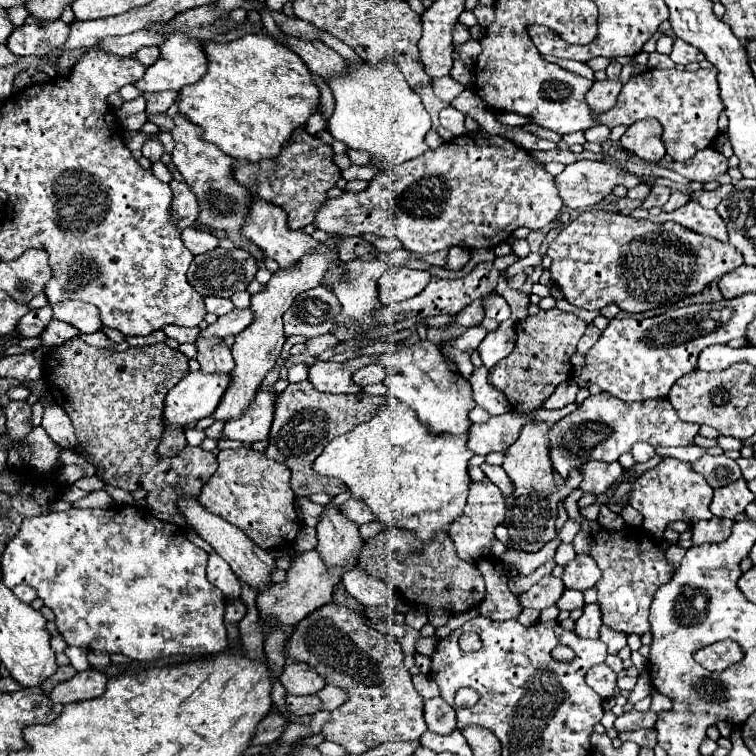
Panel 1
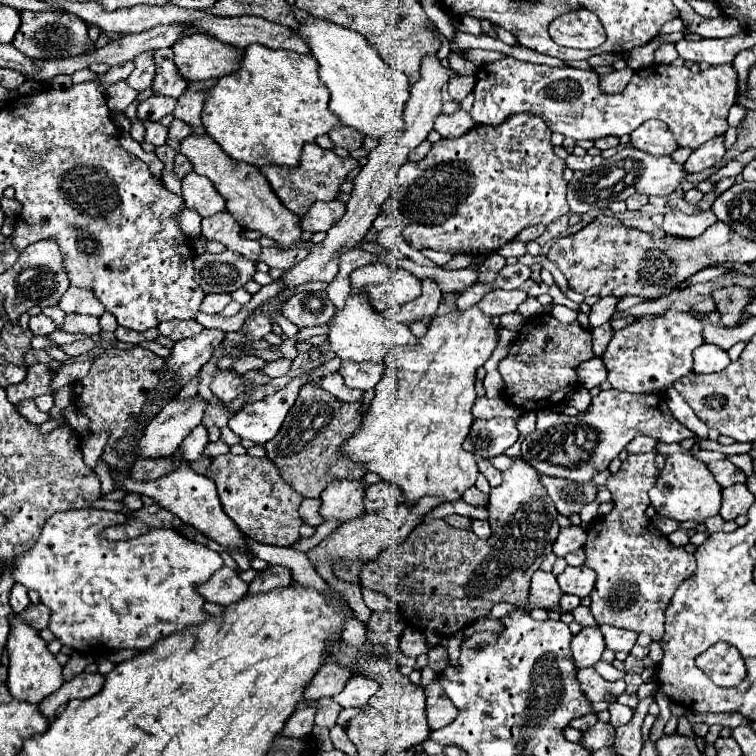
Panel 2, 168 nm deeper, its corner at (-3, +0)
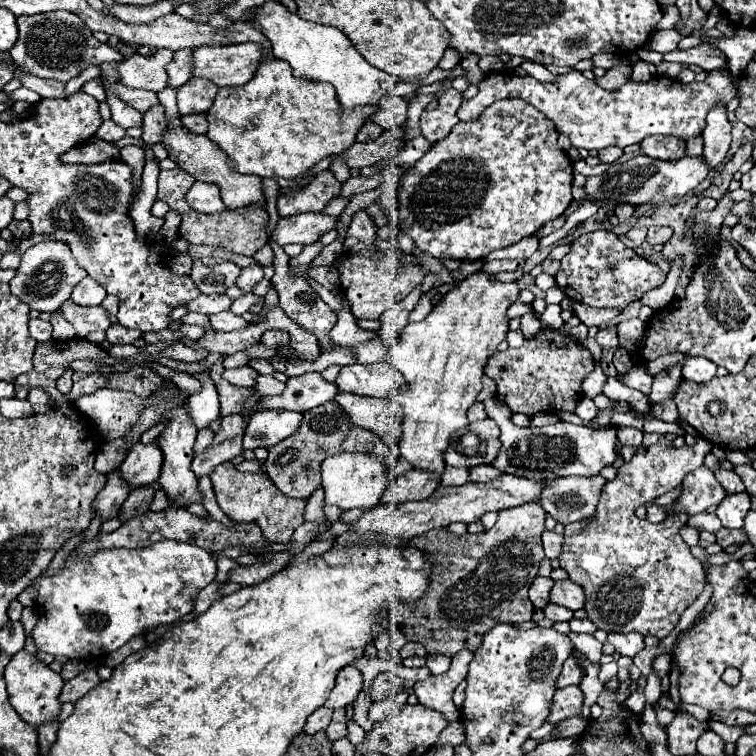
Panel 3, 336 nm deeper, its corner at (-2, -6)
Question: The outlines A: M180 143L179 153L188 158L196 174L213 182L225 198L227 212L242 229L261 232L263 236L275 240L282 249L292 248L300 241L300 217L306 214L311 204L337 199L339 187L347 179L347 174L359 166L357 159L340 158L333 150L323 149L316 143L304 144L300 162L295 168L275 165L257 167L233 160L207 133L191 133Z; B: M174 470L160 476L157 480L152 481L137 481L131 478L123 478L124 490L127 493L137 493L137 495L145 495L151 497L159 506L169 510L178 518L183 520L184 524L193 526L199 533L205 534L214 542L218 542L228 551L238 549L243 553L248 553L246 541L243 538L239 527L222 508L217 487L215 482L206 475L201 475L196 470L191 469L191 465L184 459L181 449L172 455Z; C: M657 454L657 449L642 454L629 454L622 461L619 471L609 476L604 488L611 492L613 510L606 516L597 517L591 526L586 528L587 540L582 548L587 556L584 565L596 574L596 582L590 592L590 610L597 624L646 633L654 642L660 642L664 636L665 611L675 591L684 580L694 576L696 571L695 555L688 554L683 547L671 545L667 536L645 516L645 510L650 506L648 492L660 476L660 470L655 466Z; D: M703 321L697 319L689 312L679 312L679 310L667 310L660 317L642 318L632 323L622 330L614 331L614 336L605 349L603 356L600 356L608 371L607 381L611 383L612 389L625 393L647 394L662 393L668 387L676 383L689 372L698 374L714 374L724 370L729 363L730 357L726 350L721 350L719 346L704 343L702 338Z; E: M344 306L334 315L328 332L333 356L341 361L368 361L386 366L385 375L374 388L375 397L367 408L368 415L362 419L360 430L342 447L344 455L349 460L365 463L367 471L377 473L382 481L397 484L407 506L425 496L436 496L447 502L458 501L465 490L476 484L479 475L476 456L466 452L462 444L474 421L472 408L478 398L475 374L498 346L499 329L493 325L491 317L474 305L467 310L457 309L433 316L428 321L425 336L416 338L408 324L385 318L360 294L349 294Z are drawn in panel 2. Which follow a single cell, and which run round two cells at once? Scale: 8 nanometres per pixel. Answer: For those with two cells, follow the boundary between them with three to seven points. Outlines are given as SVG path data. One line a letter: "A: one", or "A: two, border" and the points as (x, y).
A: two, border (260, 167), (259, 170), (278, 199), (299, 217)
B: one
C: one
D: two, border (703, 343), (691, 354), (692, 368), (694, 370)
E: two, border (417, 338), (411, 344), (394, 345), (384, 355), (384, 362)

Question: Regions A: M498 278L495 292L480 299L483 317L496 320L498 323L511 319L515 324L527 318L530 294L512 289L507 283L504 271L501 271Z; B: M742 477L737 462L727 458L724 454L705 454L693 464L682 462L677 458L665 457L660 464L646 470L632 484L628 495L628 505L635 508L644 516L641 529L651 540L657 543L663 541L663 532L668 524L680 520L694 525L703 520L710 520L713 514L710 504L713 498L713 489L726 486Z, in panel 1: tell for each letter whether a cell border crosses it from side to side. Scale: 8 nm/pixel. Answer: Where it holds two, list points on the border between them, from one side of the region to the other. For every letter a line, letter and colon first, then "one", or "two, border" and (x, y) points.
A: two, border (495, 291), (507, 302), (510, 308), (509, 318)
B: two, border (691, 464), (690, 466), (704, 478), (712, 489)

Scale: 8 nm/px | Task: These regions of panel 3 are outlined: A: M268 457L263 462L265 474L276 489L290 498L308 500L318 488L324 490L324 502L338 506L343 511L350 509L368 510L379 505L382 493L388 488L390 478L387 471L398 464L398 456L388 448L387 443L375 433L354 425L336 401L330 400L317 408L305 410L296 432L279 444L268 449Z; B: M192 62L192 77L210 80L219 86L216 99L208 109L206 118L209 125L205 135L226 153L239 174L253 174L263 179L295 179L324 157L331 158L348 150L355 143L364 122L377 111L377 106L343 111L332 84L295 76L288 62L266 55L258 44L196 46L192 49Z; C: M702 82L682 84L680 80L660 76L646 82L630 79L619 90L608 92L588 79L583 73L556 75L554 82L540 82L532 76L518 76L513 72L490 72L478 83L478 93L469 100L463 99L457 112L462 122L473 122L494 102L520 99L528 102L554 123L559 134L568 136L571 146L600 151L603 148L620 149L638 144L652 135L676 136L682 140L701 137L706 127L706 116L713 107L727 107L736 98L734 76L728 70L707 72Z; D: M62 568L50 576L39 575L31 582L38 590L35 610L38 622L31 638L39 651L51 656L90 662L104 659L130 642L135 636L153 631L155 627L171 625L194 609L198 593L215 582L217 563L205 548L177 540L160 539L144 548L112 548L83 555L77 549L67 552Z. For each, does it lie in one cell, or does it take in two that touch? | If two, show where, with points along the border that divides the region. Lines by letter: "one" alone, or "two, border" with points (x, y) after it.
A: two, border (388, 469), (371, 453), (342, 451), (329, 455), (321, 462), (321, 486)
B: two, border (267, 56), (258, 64), (255, 73), (248, 81), (239, 86), (226, 85), (219, 88)
C: one
D: one

